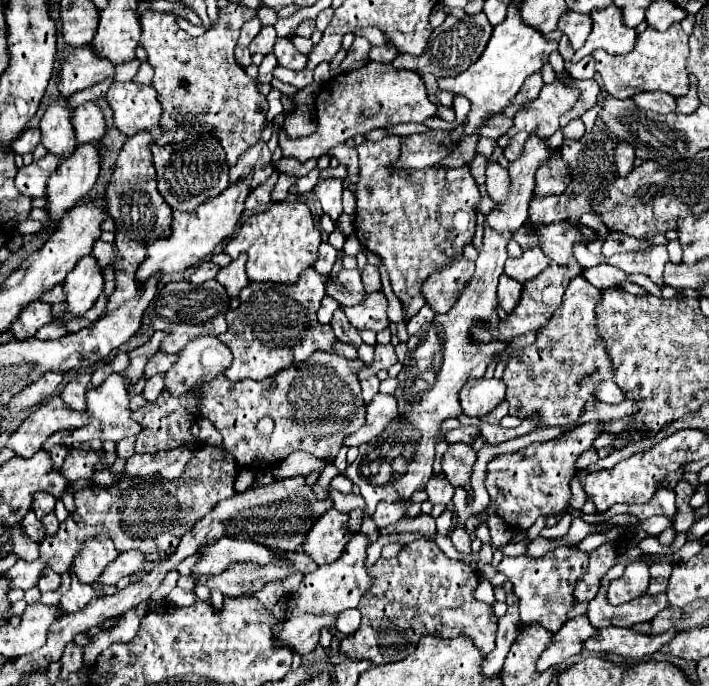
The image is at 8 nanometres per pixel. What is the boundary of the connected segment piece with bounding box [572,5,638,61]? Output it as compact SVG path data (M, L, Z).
M610 5L608 9L596 9L590 13L594 19L594 29L586 39L584 47L574 53L572 61L580 61L596 49L604 49L608 53L630 53L636 47L638 31L634 27L624 25L622 9Z

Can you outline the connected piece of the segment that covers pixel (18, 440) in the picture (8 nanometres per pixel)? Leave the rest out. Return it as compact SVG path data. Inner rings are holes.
M54 395L54 397L50 397L50 401L46 401L44 405L40 405L40 407L16 429L16 433L14 433L14 435L10 437L10 441L8 441L8 447L14 449L16 455L20 455L20 457L32 457L52 433L64 431L64 429L70 429L70 427L78 429L78 427L86 425L88 421L90 421L90 413L74 411L74 409L70 409L70 407L62 401L60 395Z

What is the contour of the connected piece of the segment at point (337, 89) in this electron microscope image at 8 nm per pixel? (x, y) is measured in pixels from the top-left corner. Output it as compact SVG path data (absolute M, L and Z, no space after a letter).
M368 61L364 67L346 71L342 77L326 81L316 95L316 131L304 139L290 139L284 129L278 131L278 145L284 157L294 157L300 163L318 159L332 147L346 139L368 133L378 127L392 127L400 123L426 123L430 117L438 117L438 107L428 99L426 87L418 73L408 69L396 69L390 63Z

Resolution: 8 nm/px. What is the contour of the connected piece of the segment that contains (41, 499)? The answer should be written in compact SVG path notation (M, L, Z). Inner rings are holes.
M34 493L34 501L32 501L32 511L36 513L38 519L42 519L44 515L48 515L52 509L54 509L54 503L56 503L56 497L50 497L50 493Z

